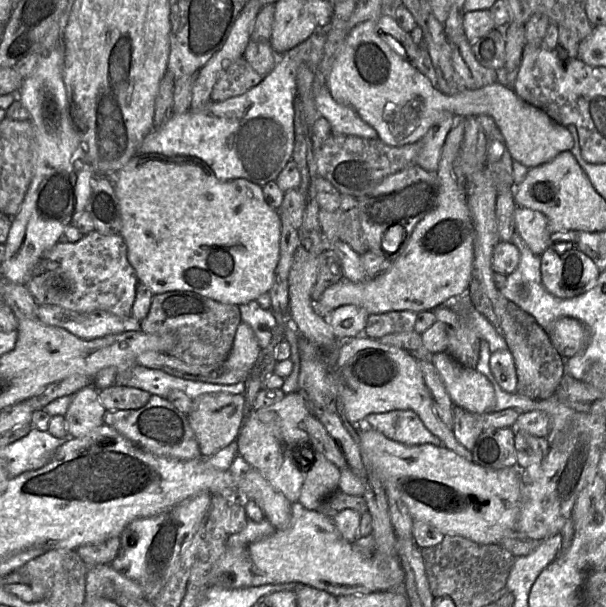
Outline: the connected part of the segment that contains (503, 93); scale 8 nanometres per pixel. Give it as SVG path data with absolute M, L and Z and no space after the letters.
M379 16L364 21L349 33L329 72L326 87L338 103L354 109L372 126L384 143L399 147L418 142L444 114L452 113L463 117L485 114L495 121L512 159L527 168L543 165L560 153L572 149L573 139L568 129L552 120L544 111L525 102L506 83L496 81L477 90L463 89L455 95L445 95L409 60L391 50L382 40L377 29L378 18Z

